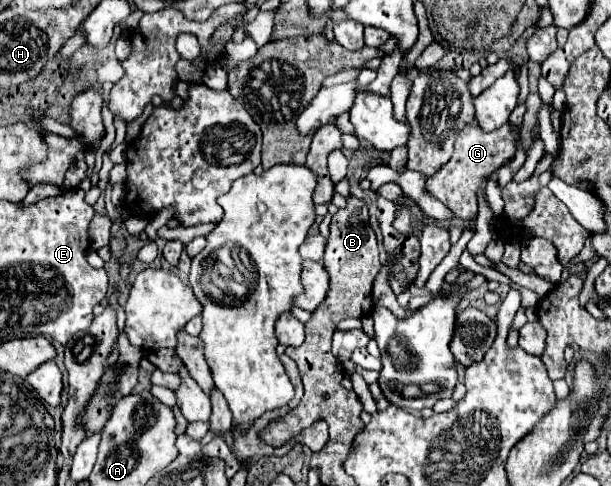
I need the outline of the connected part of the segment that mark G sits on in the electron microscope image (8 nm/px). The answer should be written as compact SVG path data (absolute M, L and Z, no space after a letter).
M505 123L505 127L499 127L497 131L491 133L481 131L481 127L477 125L465 125L459 131L459 137L455 141L455 153L449 159L449 163L445 163L445 167L441 167L437 175L431 175L425 181L427 193L439 199L453 213L453 217L471 221L477 215L477 191L481 183L485 181L487 175L497 171L515 155L517 145L519 145L519 137L511 133L509 123Z

